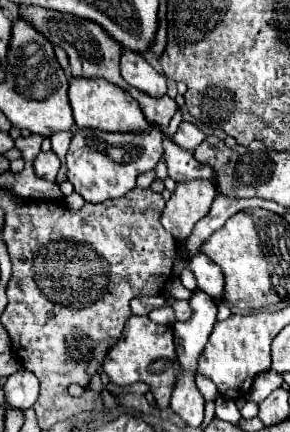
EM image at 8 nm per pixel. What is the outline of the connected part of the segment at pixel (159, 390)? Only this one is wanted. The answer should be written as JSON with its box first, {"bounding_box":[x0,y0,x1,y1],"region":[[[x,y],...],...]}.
{"bounding_box":[102,315,178,409],"region":[[[132,315],[128,319],[118,343],[112,349],[108,349],[102,369],[110,377],[110,381],[120,387],[136,383],[136,381],[148,383],[150,391],[156,397],[158,407],[166,409],[170,405],[170,393],[172,393],[172,385],[174,385],[176,373],[178,373],[172,327],[156,325],[148,317]]]}

